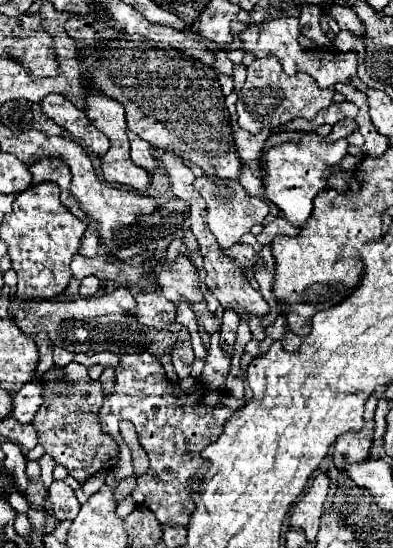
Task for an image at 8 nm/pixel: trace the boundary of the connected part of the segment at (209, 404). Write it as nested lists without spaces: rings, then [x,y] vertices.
[[[122,355],[116,367],[114,391],[104,397],[104,403],[100,407],[102,431],[110,435],[120,447],[120,459],[112,469],[116,481],[120,481],[120,473],[130,473],[132,469],[130,449],[118,431],[118,423],[122,419],[128,419],[134,423],[140,445],[150,457],[150,469],[146,475],[138,477],[136,489],[130,493],[130,497],[138,505],[150,509],[162,525],[186,527],[190,515],[196,509],[192,501],[192,483],[194,479],[198,481],[204,477],[204,471],[210,467],[206,459],[200,459],[200,443],[216,441],[222,423],[228,421],[236,409],[244,407],[244,403],[244,399],[236,399],[222,391],[206,391],[204,401],[201,393],[184,393],[180,389],[180,381],[170,381],[154,355]]]

